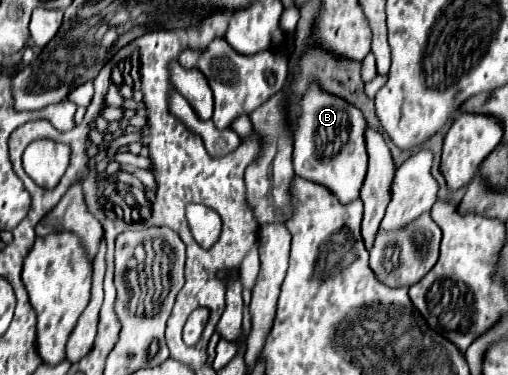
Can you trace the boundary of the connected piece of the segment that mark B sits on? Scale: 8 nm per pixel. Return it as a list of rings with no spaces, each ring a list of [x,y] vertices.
[[[311,82],[303,94],[303,116],[293,132],[293,166],[295,174],[327,186],[343,204],[359,198],[367,172],[367,150],[363,132],[367,120],[363,112],[345,98],[329,94],[319,82]]]

